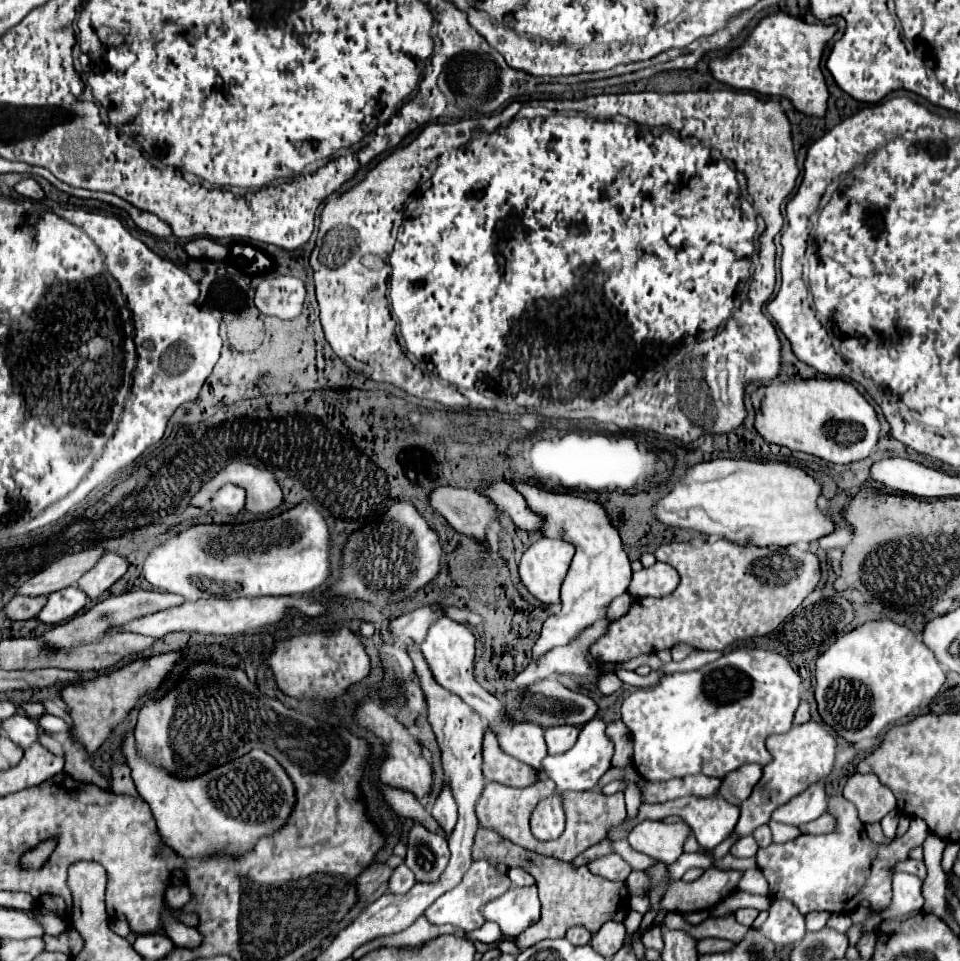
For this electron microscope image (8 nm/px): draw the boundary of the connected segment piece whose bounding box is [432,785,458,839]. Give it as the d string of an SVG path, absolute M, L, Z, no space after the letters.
M444 785L440 797L436 799L436 803L434 803L434 807L432 807L432 817L434 817L434 819L440 823L440 827L444 829L446 839L450 839L450 833L452 833L452 829L454 829L454 825L456 825L456 815L458 815L458 813L456 813L456 801L454 801L448 785Z

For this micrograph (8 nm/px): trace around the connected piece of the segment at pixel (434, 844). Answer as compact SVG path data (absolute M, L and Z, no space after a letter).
M414 825L408 833L406 865L414 871L416 881L432 883L438 879L448 865L450 851L442 835L426 831L422 825Z

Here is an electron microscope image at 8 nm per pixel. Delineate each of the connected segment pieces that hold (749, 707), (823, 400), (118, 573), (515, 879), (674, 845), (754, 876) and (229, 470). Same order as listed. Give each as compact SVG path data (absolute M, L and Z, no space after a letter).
M740 647L696 671L662 675L654 687L636 689L622 703L622 721L630 729L634 743L634 767L648 781L668 781L698 773L722 779L746 763L764 767L772 759L764 741L768 735L786 733L792 727L798 699L800 675L794 673L784 655L766 649Z
M790 379L786 383L772 383L772 385L764 385L760 387L758 391L762 391L762 401L760 401L760 407L756 409L756 393L752 393L752 407L754 407L754 429L758 435L764 437L766 443L774 443L774 445L780 445L780 447L788 447L788 449L794 449L794 451L802 451L802 453L810 453L814 457L820 457L824 461L830 461L830 463L854 463L854 461L860 461L864 457L868 457L874 449L876 449L876 443L878 443L878 437L880 437L880 423L878 423L878 417L876 417L876 411L872 409L872 405L856 391L856 387L844 379Z
M106 553L94 569L90 569L84 577L78 579L78 587L90 597L98 599L106 589L110 589L124 573L128 571L126 559L116 553Z
M520 867L509 869L508 877L512 879L512 883L514 883L516 887L530 887L530 885L536 885L534 879L532 879L532 875L524 871L524 869L520 869Z
M646 819L632 829L628 841L636 851L670 865L684 853L682 849L690 833L692 831L684 821L666 825L662 821Z
M748 869L744 871L738 883L738 889L748 891L748 893L758 893L758 895L768 895L768 881L764 879L760 869Z
M230 463L200 489L200 493L192 499L192 505L208 505L218 487L226 483L246 489L250 513L270 513L282 503L282 491L270 471L262 471L248 463Z

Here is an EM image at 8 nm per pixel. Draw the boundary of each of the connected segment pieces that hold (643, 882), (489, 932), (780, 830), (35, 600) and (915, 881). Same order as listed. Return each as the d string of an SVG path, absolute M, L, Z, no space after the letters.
M632 871L630 877L626 879L626 885L628 885L632 895L646 895L648 883L650 883L650 879L648 879L648 875L644 871Z
M486 921L480 929L476 929L472 933L466 933L468 939L476 939L476 941L482 941L482 943L494 943L496 939L500 939L500 935L502 935L500 927L492 921Z
M768 823L770 825L770 831L772 831L772 841L774 843L786 843L786 841L792 841L800 835L800 831L796 827L790 827L790 825L782 825L782 823Z
M22 595L20 599L12 599L4 611L6 611L6 615L8 615L10 619L14 619L14 621L32 619L32 617L38 617L38 613L40 613L40 609L44 607L46 601L48 601L46 595L42 595L42 597Z
M896 873L892 879L892 885L894 885L892 903L884 911L880 911L882 919L898 917L898 915L906 915L906 913L922 909L922 905L924 905L924 897L920 891L922 881L916 875Z

